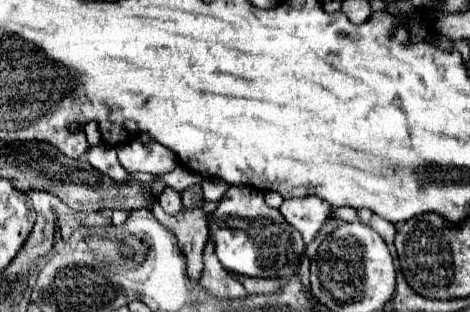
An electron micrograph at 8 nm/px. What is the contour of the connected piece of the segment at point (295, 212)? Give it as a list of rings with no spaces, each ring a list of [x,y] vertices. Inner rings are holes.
[[[305,196],[305,198],[287,198],[279,206],[285,220],[295,226],[301,234],[305,244],[311,244],[319,228],[327,218],[339,218],[343,222],[359,222],[359,216],[355,208],[333,208],[329,202],[317,196]]]

